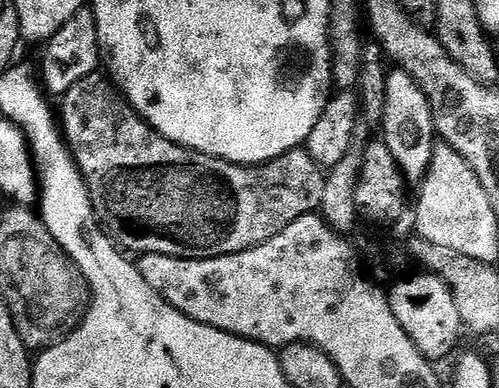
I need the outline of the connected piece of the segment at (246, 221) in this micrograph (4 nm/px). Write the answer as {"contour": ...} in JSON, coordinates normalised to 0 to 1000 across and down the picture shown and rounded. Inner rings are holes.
{"contour":[[[208,191],[174,196],[172,201],[164,201],[164,211],[140,222],[140,232],[124,250],[124,268],[128,268],[124,320],[132,332],[132,351],[138,363],[150,366],[158,356],[160,340],[178,340],[184,348],[188,369],[208,371],[208,412],[216,420],[218,438],[224,441],[216,454],[216,466],[208,474],[208,536],[216,544],[216,577],[212,567],[212,588],[228,611],[230,626],[259,652],[273,649],[271,655],[287,655],[291,649],[307,649],[309,655],[325,655],[327,660],[355,660],[367,670],[419,670],[431,660],[477,655],[479,649],[501,644],[509,634],[517,634],[557,603],[565,603],[565,593],[573,593],[573,582],[597,572],[597,562],[627,554],[639,539],[645,521],[651,446],[645,441],[643,428],[623,405],[623,397],[607,379],[585,381],[581,389],[565,394],[557,407],[511,428],[463,423],[459,412],[441,412],[433,402],[417,402],[411,392],[391,392],[385,381],[367,381],[363,371],[341,366],[331,351],[309,338],[257,271],[257,255],[248,247],[248,240]]]}

